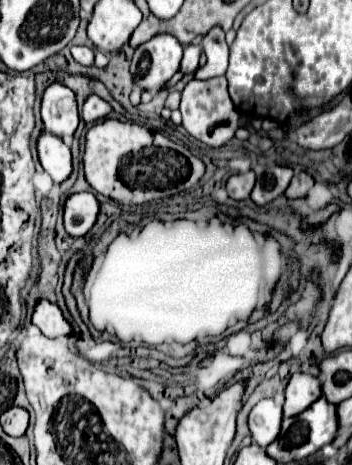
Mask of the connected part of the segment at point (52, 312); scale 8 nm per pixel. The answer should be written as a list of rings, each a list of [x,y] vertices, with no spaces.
[[[48,300],[38,302],[38,306],[32,314],[32,324],[36,324],[42,330],[42,334],[52,340],[72,336],[72,332],[74,332],[72,324],[64,318],[62,310]]]

